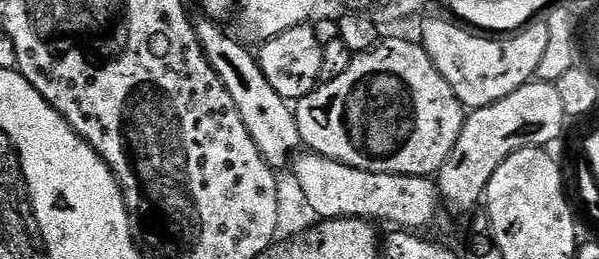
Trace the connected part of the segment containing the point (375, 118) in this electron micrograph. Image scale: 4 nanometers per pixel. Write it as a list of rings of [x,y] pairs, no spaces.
[[[390,38],[379,41],[373,50],[355,53],[350,59],[347,70],[341,76],[336,76],[336,80],[331,82],[322,82],[315,86],[313,92],[308,96],[297,99],[293,112],[296,124],[300,128],[302,146],[307,151],[323,154],[325,158],[343,162],[352,168],[360,168],[373,174],[412,174],[415,176],[437,175],[438,170],[448,160],[449,153],[452,152],[452,148],[456,144],[457,137],[460,136],[462,126],[468,115],[462,105],[462,101],[452,92],[448,80],[444,80],[444,76],[440,76],[436,64],[432,64],[432,60],[424,47],[416,43],[409,43],[408,40]]]

